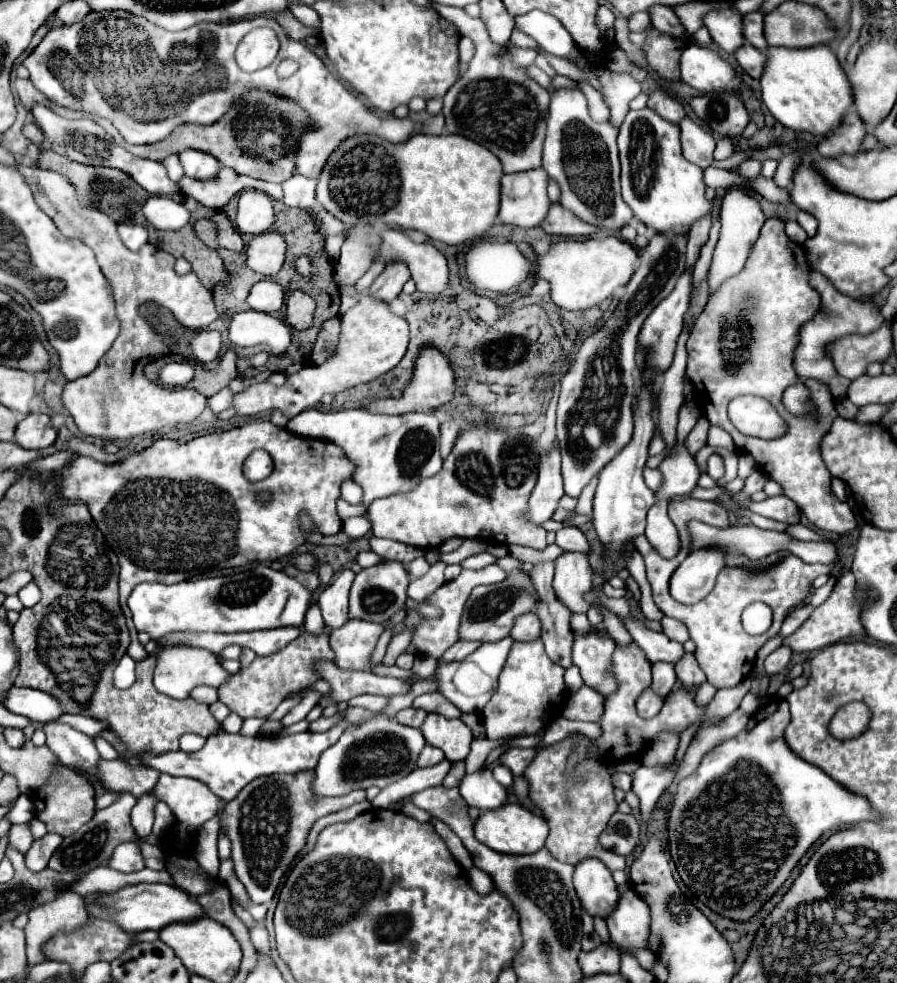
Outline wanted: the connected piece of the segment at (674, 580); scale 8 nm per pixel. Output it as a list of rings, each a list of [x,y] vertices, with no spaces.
[[[699,549],[699,553],[689,553],[689,557],[675,569],[671,575],[671,597],[683,605],[699,603],[715,585],[715,577],[727,563],[727,553],[719,553],[719,549]]]

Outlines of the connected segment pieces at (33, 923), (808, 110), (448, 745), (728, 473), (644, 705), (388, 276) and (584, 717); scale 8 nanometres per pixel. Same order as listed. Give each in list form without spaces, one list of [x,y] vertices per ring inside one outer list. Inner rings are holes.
[[[67,891],[55,901],[39,907],[29,911],[29,921],[25,927],[29,965],[37,965],[47,959],[43,953],[43,945],[53,937],[53,933],[75,931],[89,921],[83,898],[73,891]],[[46,905],[49,905],[49,911]],[[41,908],[44,908],[44,911],[41,911]]]
[[[813,45],[807,49],[767,47],[765,69],[761,75],[761,99],[769,113],[785,127],[795,131],[807,131],[815,137],[823,137],[833,131],[847,109],[853,105],[851,83],[841,69],[833,49],[829,45]]]
[[[427,713],[421,725],[421,733],[425,741],[433,747],[439,747],[451,763],[469,755],[473,735],[461,719],[447,719],[439,713]]]
[[[725,451],[723,459],[725,459],[725,477],[719,481],[719,485],[725,485],[727,481],[731,481],[731,479],[737,477],[737,453]]]
[[[645,689],[645,693],[637,699],[637,713],[643,719],[651,719],[655,717],[663,707],[663,699],[659,695],[655,695],[651,689]]]
[[[391,263],[375,279],[375,283],[369,289],[369,295],[375,297],[377,301],[391,303],[401,293],[407,279],[409,279],[409,269],[403,263]]]
[[[583,685],[577,693],[573,693],[569,697],[569,705],[563,707],[561,715],[565,719],[573,719],[573,721],[599,723],[603,717],[603,697],[599,697],[599,693],[595,693],[593,689],[587,689],[587,685]]]

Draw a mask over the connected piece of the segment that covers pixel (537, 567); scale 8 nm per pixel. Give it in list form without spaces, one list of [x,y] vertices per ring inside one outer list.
[[[553,561],[547,563],[535,563],[531,569],[533,583],[539,593],[537,603],[537,615],[543,623],[543,643],[545,651],[551,661],[555,661],[561,667],[571,667],[571,647],[573,647],[573,631],[569,627],[571,613],[557,601],[551,581],[553,581]]]

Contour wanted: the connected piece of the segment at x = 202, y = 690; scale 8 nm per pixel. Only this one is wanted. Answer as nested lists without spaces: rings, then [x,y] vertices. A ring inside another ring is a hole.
[[[198,686],[192,690],[190,696],[196,701],[207,705],[218,701],[217,690],[210,686]]]

